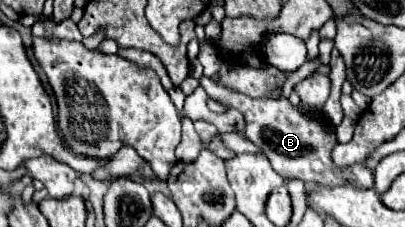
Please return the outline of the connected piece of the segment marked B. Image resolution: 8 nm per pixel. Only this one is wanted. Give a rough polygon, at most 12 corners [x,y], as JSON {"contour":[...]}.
{"contour":[[214,85],[208,97],[244,115],[244,135],[282,177],[374,185],[366,165],[338,169],[324,117],[288,99],[250,101]]}

